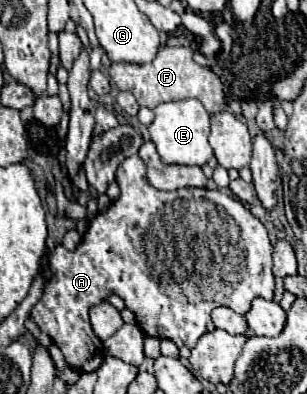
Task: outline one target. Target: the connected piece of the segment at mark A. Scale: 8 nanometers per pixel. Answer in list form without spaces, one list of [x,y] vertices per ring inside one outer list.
[[[138,154],[126,158],[118,166],[116,182],[120,186],[120,200],[116,200],[106,214],[98,214],[90,222],[80,246],[74,252],[68,252],[64,246],[54,248],[54,256],[50,256],[54,280],[44,288],[44,296],[30,312],[30,318],[42,332],[50,334],[76,372],[94,372],[104,360],[100,350],[102,342],[94,339],[89,311],[108,294],[116,294],[124,300],[144,334],[160,340],[168,338],[178,348],[192,348],[202,334],[214,330],[210,318],[214,308],[226,306],[238,314],[246,314],[256,296],[272,300],[272,244],[264,224],[240,200],[226,192],[206,188],[180,188],[174,192],[156,190],[148,184],[146,164]]]

